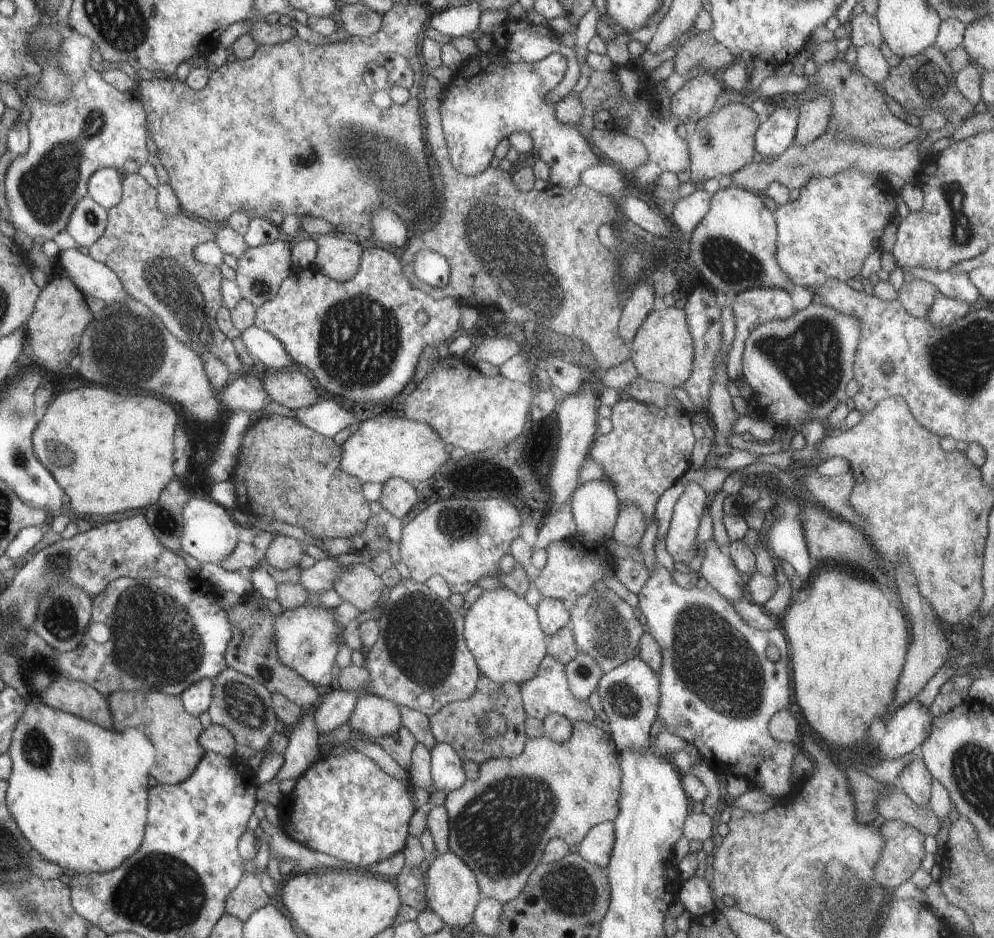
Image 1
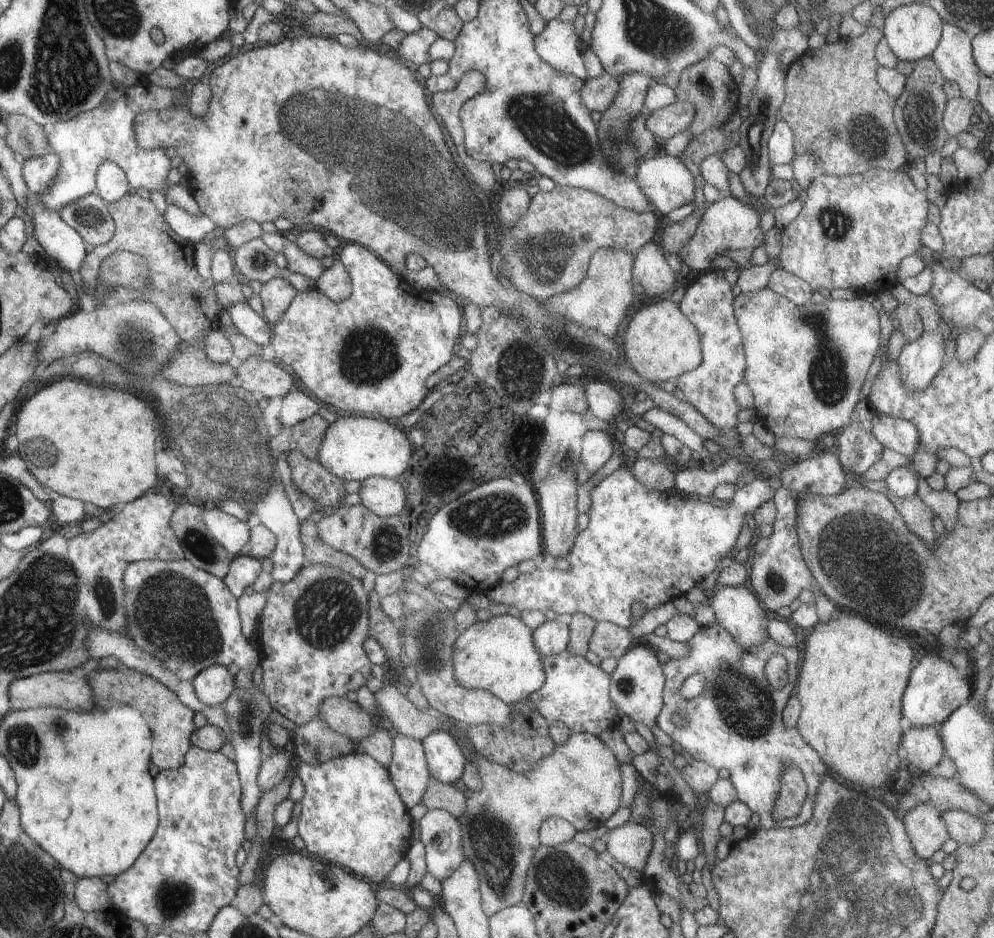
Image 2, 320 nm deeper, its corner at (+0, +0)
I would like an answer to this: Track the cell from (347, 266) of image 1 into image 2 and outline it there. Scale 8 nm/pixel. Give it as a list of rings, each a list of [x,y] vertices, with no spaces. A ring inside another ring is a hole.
[[[338,256],[334,264],[322,272],[316,280],[317,291],[327,295],[333,302],[341,302],[350,298],[352,293],[351,279]]]

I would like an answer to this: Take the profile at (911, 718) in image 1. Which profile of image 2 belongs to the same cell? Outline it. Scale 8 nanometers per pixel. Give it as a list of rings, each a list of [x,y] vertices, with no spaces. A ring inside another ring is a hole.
[[[926,654],[911,671],[906,691],[902,696],[902,716],[907,718],[912,727],[942,725],[954,710],[971,704],[974,688],[967,678],[960,676],[958,668],[954,668],[951,661],[946,662],[936,654]]]

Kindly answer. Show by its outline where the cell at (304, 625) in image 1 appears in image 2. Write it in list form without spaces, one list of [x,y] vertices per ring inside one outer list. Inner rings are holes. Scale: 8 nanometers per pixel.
[[[311,564],[302,568],[296,578],[290,582],[276,582],[274,581],[268,592],[268,602],[264,606],[264,611],[261,615],[260,626],[258,626],[258,642],[260,642],[259,661],[262,666],[262,692],[268,698],[270,706],[273,710],[279,712],[288,720],[296,723],[297,726],[302,726],[306,722],[310,722],[312,718],[319,717],[320,706],[324,698],[338,696],[338,698],[346,697],[348,692],[356,692],[359,688],[366,685],[366,680],[370,676],[373,664],[370,656],[367,654],[364,642],[369,638],[370,634],[370,597],[364,589],[363,582],[354,578],[348,572],[342,572],[340,568],[332,568],[332,566],[322,566],[322,564]]]

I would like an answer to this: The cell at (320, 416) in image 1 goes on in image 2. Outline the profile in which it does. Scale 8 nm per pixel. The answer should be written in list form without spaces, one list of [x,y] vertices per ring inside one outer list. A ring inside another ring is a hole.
[[[294,390],[283,397],[282,408],[277,416],[278,421],[282,427],[292,427],[298,422],[312,418],[320,408],[322,408],[322,404],[316,398],[304,394],[300,390]]]

